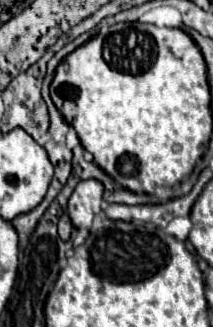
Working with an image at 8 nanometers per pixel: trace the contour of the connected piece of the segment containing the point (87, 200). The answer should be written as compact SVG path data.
M97 179L79 181L67 207L73 225L79 229L81 227L89 229L95 215L101 209L101 201L103 201L103 185Z

